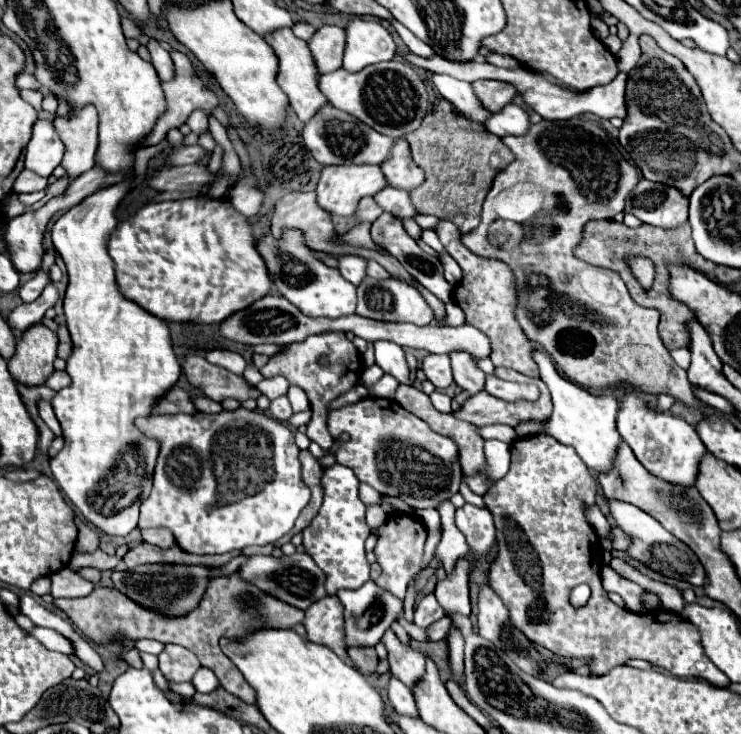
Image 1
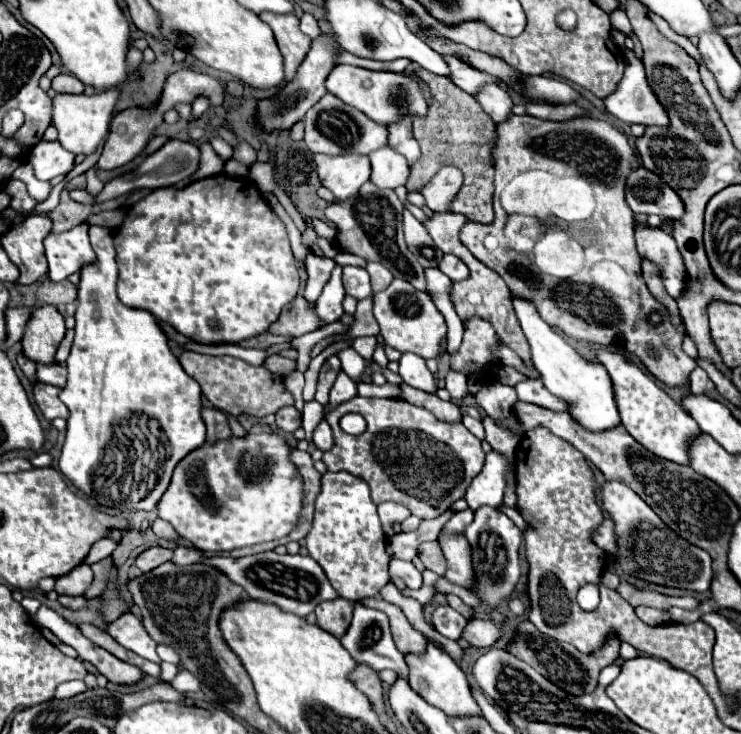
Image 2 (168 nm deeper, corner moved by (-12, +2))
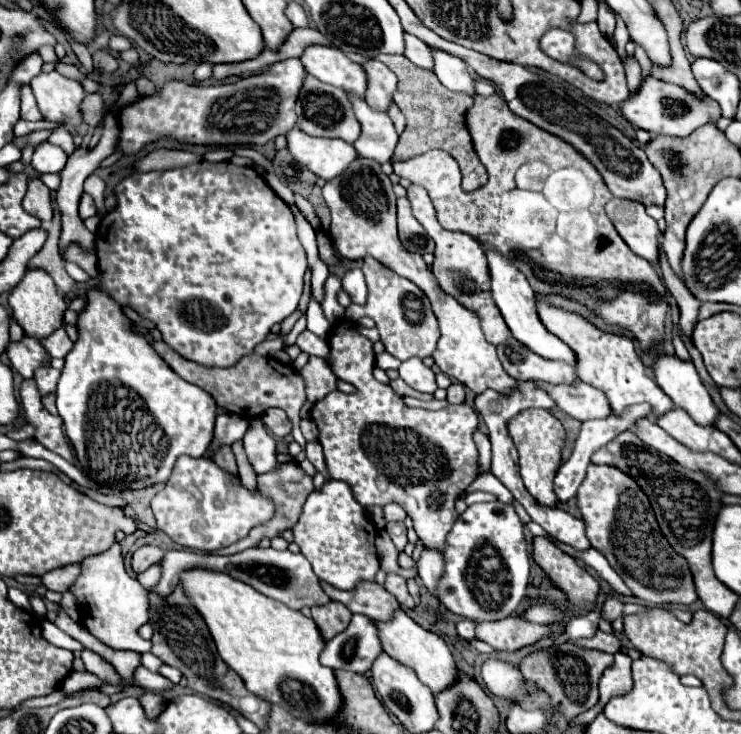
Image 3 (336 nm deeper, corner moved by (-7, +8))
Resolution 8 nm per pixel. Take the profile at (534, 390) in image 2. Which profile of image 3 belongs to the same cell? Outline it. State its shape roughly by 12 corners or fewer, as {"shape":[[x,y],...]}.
{"shape":[[583,382],[543,386],[575,420],[607,418],[607,396]]}

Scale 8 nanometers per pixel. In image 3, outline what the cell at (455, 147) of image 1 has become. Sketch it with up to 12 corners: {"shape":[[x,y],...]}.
{"shape":[[401,54],[377,58],[397,74],[393,100],[407,118],[397,160],[439,148],[461,166],[463,190],[487,172],[465,112],[447,90]]}

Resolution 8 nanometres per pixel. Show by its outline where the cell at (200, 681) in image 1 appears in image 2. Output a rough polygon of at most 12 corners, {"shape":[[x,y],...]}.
{"shape":[[180,670],[170,682],[178,692],[198,692],[200,680]]}

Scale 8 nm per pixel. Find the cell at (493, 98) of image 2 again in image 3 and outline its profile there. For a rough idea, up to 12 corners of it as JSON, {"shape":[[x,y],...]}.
{"shape":[[433,48],[433,74],[449,90],[475,96],[463,60]]}

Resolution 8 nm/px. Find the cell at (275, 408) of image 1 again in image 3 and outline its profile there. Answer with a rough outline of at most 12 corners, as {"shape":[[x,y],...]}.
{"shape":[[279,408],[261,416],[273,436],[291,432],[291,420]]}

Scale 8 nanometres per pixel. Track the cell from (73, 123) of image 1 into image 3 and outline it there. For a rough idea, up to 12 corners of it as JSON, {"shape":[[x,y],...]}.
{"shape":[[53,70],[29,86],[45,120],[83,124],[85,90]]}

